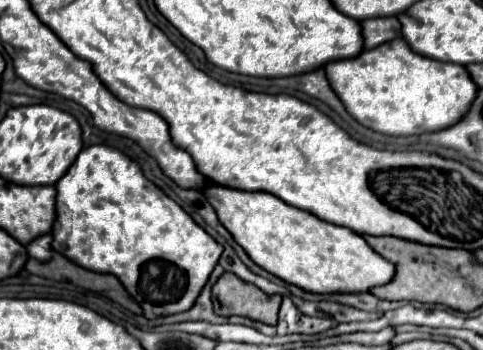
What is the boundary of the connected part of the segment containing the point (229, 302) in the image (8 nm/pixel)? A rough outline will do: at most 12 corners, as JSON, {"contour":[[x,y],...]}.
{"contour":[[223,273],[211,289],[217,315],[275,325],[281,295]]}

